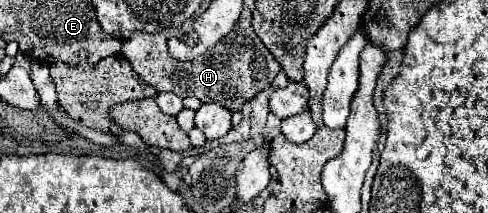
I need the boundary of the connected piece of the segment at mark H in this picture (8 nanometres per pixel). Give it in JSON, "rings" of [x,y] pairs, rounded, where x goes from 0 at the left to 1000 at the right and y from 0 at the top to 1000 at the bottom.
{"rings":[[[488,108],[426,249],[418,249],[393,286],[365,286],[344,249],[336,146],[320,155],[320,164],[303,164],[303,155],[283,146],[279,164],[270,164],[266,183],[254,192],[250,258],[270,296],[279,343],[299,390],[320,408],[324,437],[352,427],[365,455],[406,455],[418,484],[443,474],[443,484],[455,484],[471,521],[492,521],[496,493],[508,474],[496,474],[496,427],[488,427],[488,371],[471,371],[471,296],[475,296],[471,249],[484,249],[484,192],[488,192]]]}

